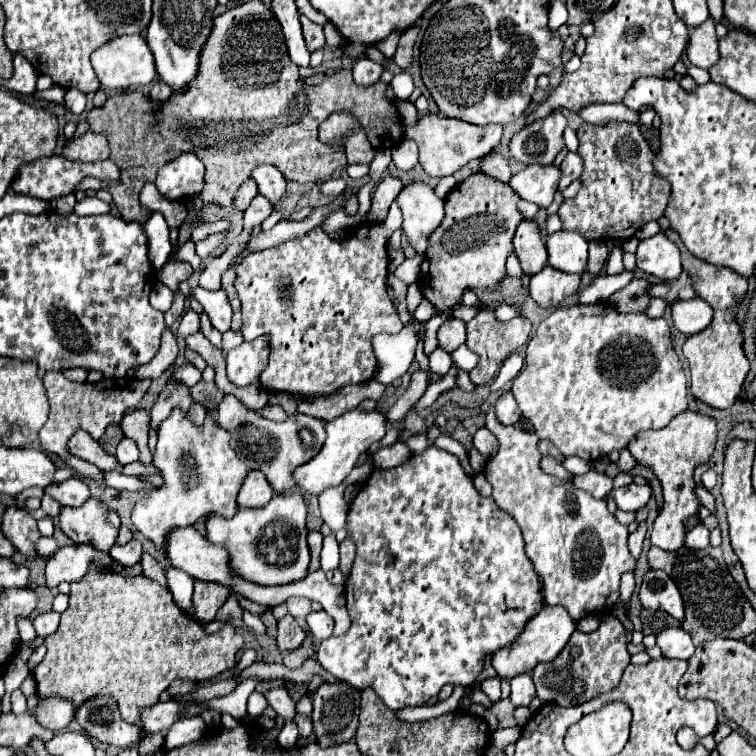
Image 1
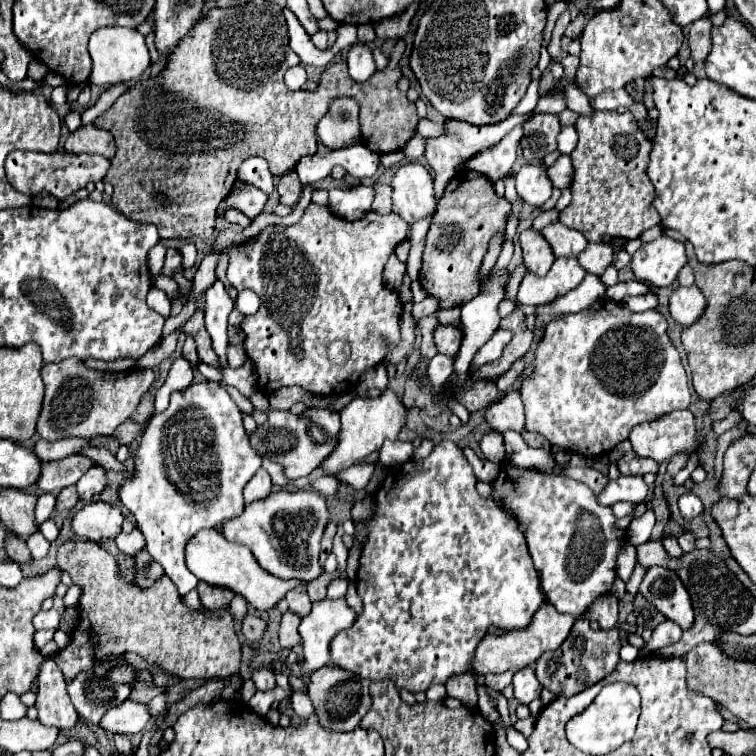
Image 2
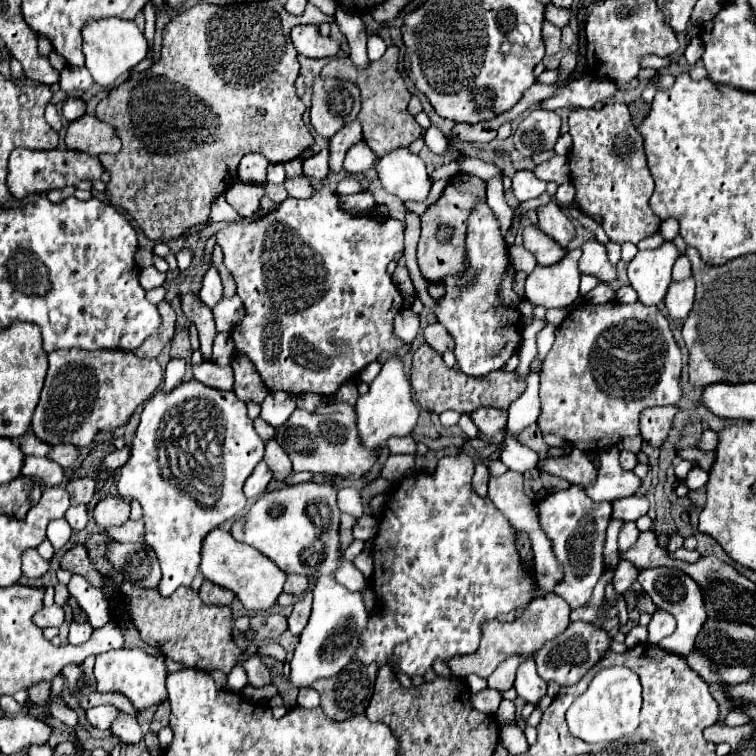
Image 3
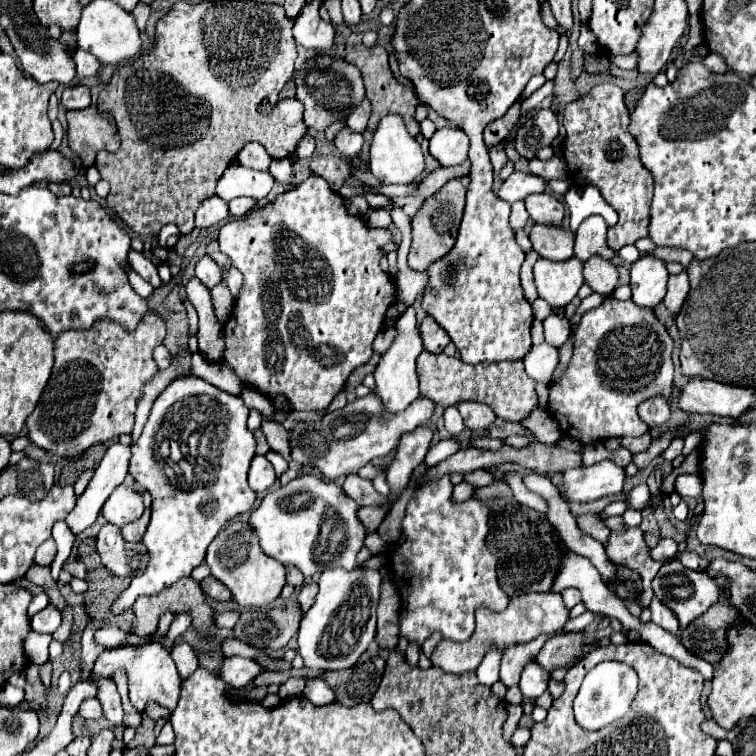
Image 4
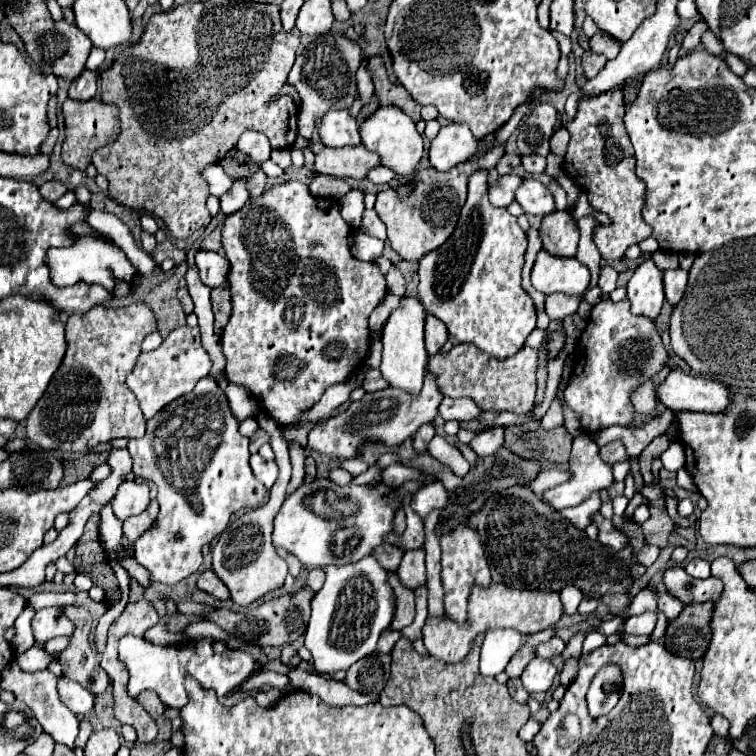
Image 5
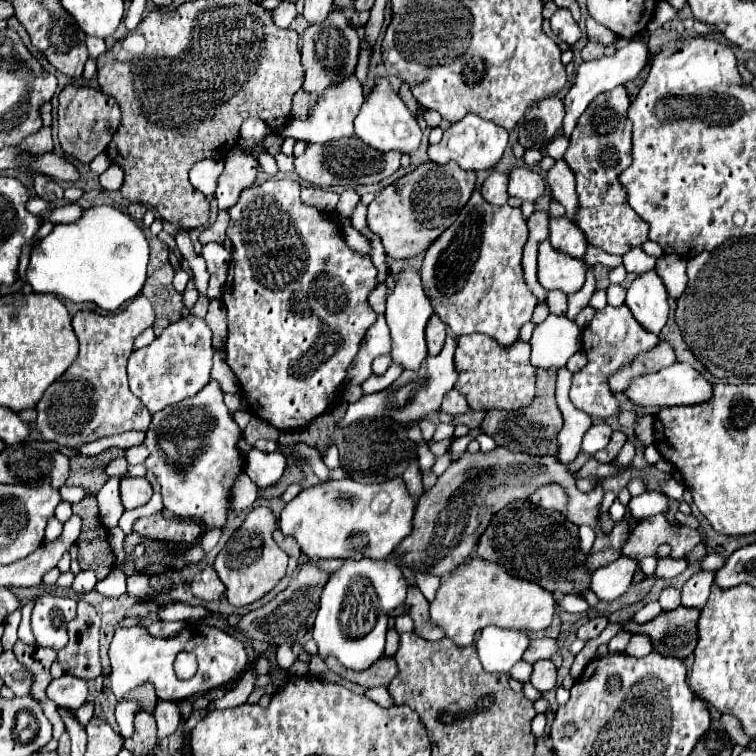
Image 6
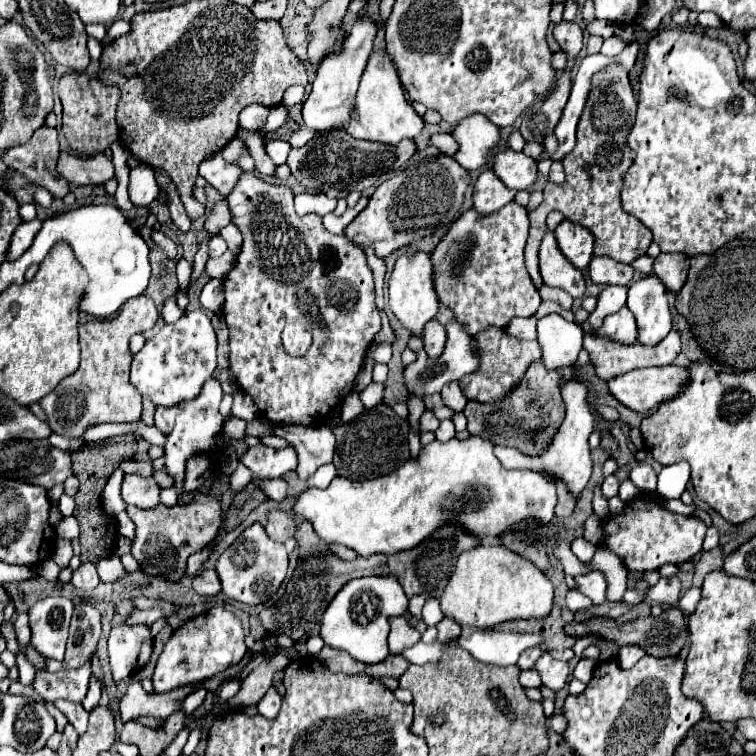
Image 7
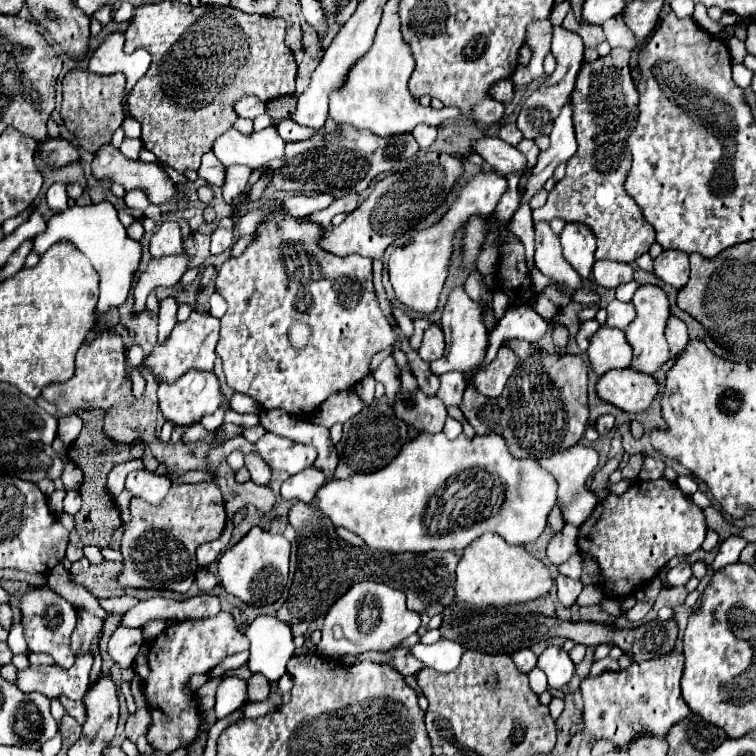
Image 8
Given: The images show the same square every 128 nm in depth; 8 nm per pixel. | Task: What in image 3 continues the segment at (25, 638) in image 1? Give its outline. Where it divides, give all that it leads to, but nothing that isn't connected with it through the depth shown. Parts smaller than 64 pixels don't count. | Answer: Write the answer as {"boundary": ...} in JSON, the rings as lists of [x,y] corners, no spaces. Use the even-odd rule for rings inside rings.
{"boundary":[[[56,676],[52,680],[52,702],[50,702],[50,712],[56,720],[64,722],[66,726],[76,726],[78,724],[78,716],[76,712],[68,706],[68,702],[60,696],[62,694],[62,676]]]}

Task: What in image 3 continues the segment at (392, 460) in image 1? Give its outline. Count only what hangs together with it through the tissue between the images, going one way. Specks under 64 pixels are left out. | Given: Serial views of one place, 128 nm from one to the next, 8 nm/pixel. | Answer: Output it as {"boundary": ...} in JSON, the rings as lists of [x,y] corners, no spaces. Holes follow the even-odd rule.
{"boundary":[[[410,434],[402,438],[394,436],[392,440],[388,440],[388,450],[390,454],[416,454],[416,442]]]}

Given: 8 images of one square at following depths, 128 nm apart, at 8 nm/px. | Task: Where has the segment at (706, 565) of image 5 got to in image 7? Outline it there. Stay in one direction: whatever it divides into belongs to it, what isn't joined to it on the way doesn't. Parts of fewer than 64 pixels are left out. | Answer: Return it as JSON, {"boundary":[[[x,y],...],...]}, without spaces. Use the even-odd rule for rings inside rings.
{"boundary":[[[690,588],[690,590],[684,592],[684,596],[682,596],[682,600],[680,600],[680,608],[692,612],[692,610],[696,608],[696,602],[698,602],[698,600],[700,600],[700,590],[698,590],[698,588]]]}

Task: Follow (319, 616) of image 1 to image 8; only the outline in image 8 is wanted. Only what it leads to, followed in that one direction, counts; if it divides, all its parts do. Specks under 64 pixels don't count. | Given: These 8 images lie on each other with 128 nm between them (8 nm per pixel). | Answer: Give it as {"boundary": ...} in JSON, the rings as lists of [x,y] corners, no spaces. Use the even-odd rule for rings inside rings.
{"boundary":[[[358,582],[354,584],[344,596],[340,596],[332,608],[328,610],[326,618],[324,618],[324,626],[322,626],[322,640],[316,648],[316,652],[324,658],[340,658],[340,656],[346,656],[346,654],[364,654],[364,652],[370,652],[370,650],[392,650],[396,646],[400,646],[400,642],[414,634],[420,626],[420,616],[416,612],[410,612],[406,608],[406,600],[404,600],[404,592],[396,590],[396,588],[390,588],[386,584],[380,584],[380,582]]]}

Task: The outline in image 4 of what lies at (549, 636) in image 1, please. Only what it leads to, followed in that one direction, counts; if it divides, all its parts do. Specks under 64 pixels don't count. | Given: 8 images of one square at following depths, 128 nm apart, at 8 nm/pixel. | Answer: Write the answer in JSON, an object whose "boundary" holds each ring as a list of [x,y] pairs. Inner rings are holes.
{"boundary":[[[530,592],[530,594],[520,594],[518,598],[510,598],[510,604],[502,612],[492,612],[490,608],[480,606],[476,610],[476,628],[474,634],[470,636],[468,642],[456,644],[454,640],[440,640],[438,646],[434,648],[430,660],[432,666],[442,668],[444,672],[450,674],[462,674],[468,670],[476,670],[482,656],[492,644],[522,644],[538,638],[540,634],[554,634],[564,628],[568,620],[568,608],[562,602],[562,596],[556,592]]]}

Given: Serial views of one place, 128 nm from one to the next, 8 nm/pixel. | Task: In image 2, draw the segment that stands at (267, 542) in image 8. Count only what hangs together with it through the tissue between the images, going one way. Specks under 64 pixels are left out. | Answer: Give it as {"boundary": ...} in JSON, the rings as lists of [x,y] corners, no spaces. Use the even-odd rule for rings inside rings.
{"boundary":[[[200,530],[188,544],[186,544],[186,564],[192,574],[196,574],[200,580],[212,584],[212,586],[222,586],[228,588],[240,596],[254,608],[254,610],[270,610],[274,608],[288,590],[292,590],[298,580],[280,580],[272,576],[270,572],[264,572],[260,564],[256,564],[256,558],[252,552],[242,546],[228,542],[218,530]]]}

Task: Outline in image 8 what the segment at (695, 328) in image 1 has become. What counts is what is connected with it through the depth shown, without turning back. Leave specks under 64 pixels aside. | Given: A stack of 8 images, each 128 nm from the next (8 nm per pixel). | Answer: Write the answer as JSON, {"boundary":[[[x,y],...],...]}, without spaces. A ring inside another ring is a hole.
{"boundary":[[[664,250],[656,260],[654,260],[654,274],[670,284],[672,288],[680,290],[690,276],[690,264],[688,264],[688,254],[680,250]]]}

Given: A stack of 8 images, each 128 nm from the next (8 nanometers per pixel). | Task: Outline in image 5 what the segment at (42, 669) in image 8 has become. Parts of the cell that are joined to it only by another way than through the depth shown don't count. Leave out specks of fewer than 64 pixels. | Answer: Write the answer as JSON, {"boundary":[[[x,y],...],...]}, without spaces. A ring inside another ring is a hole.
{"boundary":[[[64,676],[60,678],[58,692],[60,692],[60,700],[78,716],[90,712],[92,706],[94,706],[92,692],[88,692],[82,684],[76,684],[74,680],[68,680]]]}

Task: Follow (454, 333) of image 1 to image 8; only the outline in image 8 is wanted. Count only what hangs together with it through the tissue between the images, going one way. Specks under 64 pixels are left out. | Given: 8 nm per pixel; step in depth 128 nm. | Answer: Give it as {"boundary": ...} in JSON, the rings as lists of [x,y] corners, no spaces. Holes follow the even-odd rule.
{"boundary":[[[432,324],[426,330],[418,354],[420,354],[420,358],[424,362],[434,362],[434,360],[438,360],[444,354],[444,334],[442,334],[438,324]]]}

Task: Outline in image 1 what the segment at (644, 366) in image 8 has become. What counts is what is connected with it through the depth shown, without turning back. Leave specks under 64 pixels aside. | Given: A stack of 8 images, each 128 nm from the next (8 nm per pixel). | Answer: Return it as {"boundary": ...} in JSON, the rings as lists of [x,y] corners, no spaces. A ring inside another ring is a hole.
{"boundary":[[[656,234],[640,242],[636,252],[636,266],[644,274],[656,276],[664,282],[676,280],[684,270],[678,246],[664,234]]]}

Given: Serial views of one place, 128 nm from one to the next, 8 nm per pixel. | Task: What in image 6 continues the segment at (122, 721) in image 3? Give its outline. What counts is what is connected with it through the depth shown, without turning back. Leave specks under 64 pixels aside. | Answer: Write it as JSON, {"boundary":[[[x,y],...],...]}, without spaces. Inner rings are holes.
{"boundary":[[[88,602],[78,606],[78,614],[66,625],[68,644],[62,652],[58,652],[58,662],[66,674],[94,680],[100,676],[100,656],[98,656],[98,640],[100,640],[100,616],[96,608]]]}

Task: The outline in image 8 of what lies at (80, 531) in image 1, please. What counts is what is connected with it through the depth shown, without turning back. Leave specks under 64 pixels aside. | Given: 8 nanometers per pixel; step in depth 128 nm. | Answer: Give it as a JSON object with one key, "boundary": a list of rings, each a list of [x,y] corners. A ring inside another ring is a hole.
{"boundary":[[[140,470],[140,472],[130,472],[126,478],[126,488],[142,500],[148,500],[150,504],[158,504],[170,490],[172,482],[168,480],[166,474],[150,472],[150,470]]]}

